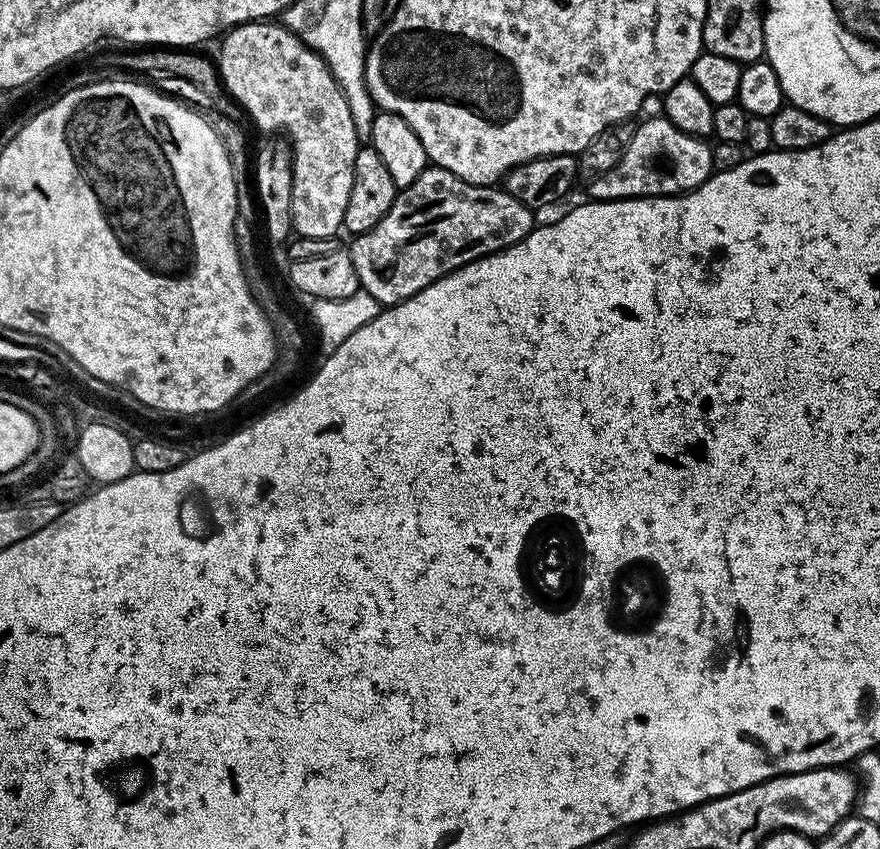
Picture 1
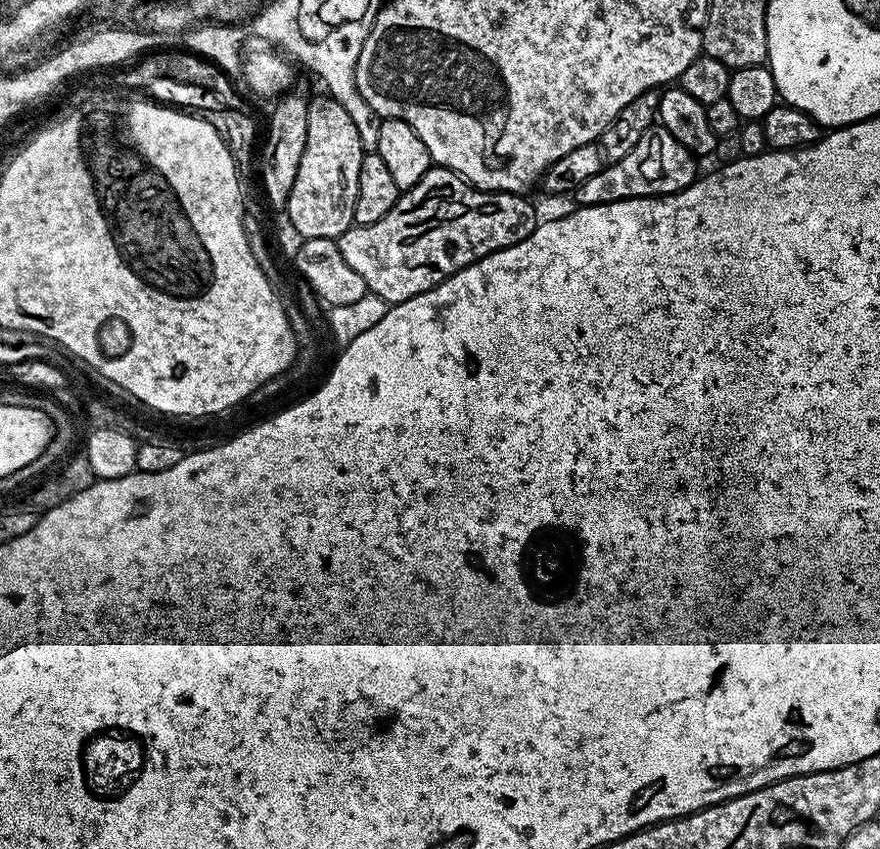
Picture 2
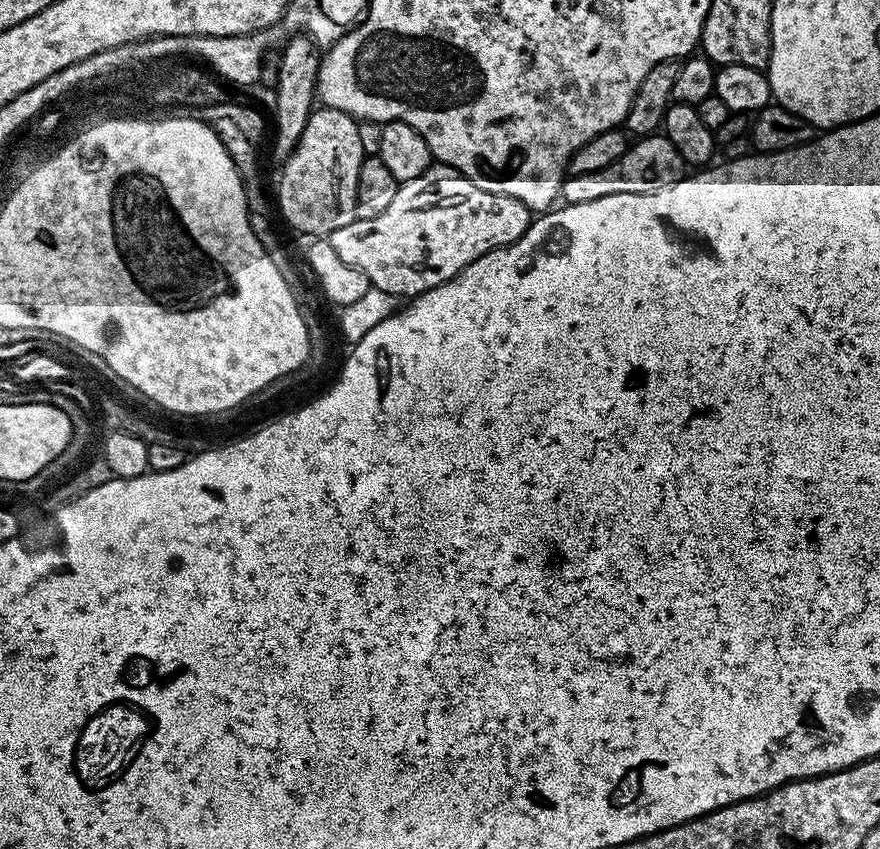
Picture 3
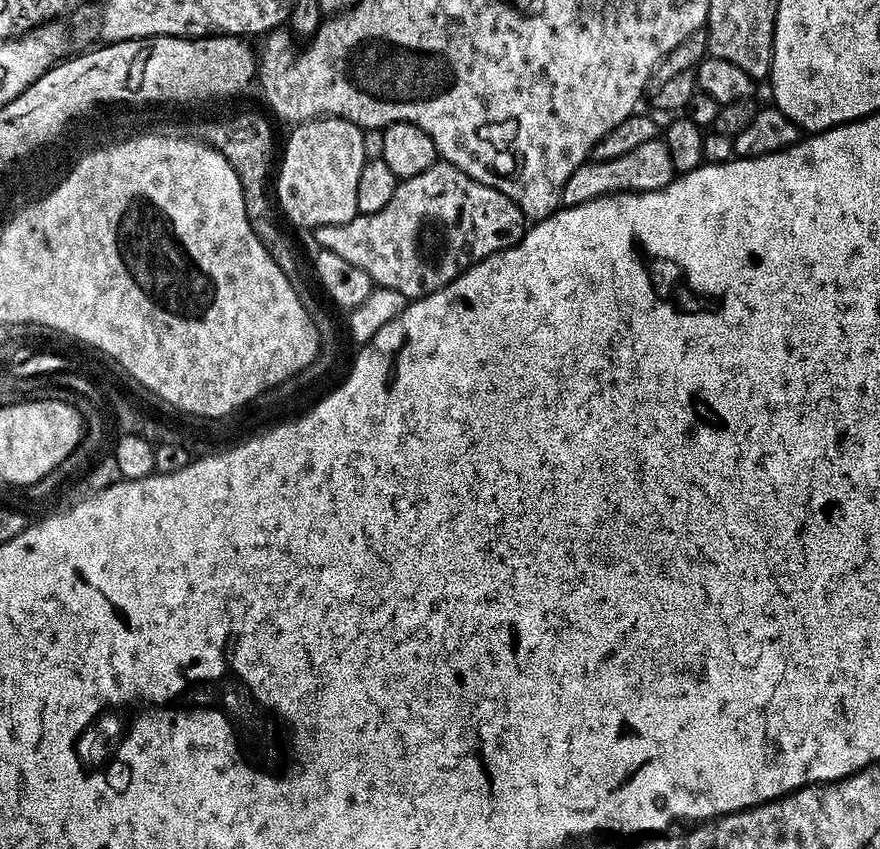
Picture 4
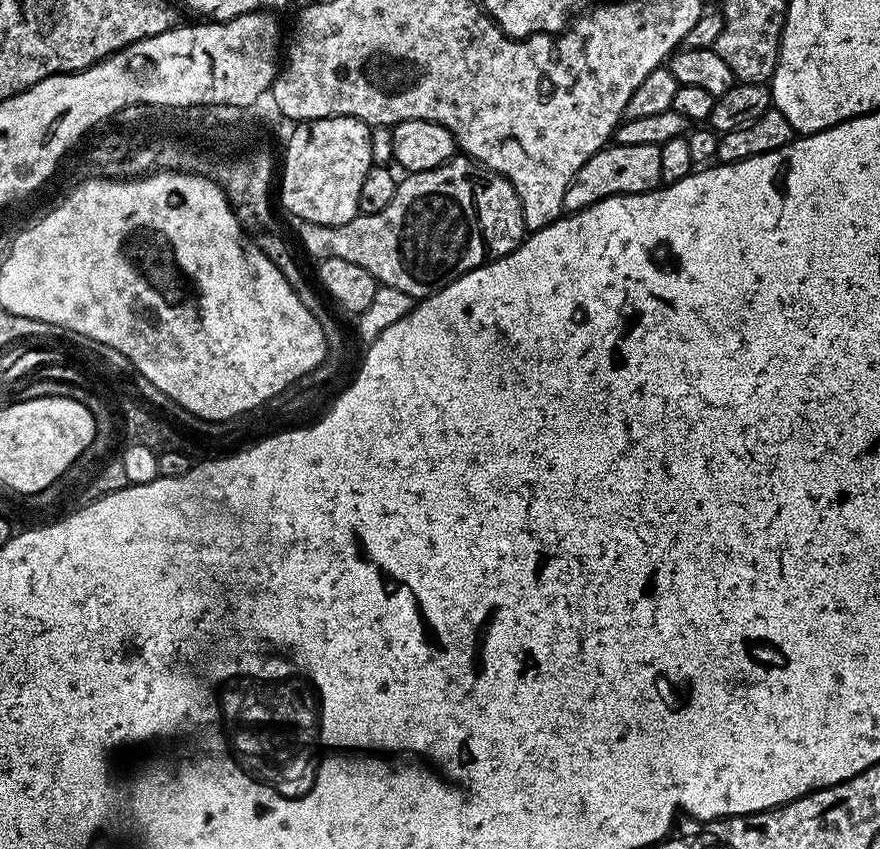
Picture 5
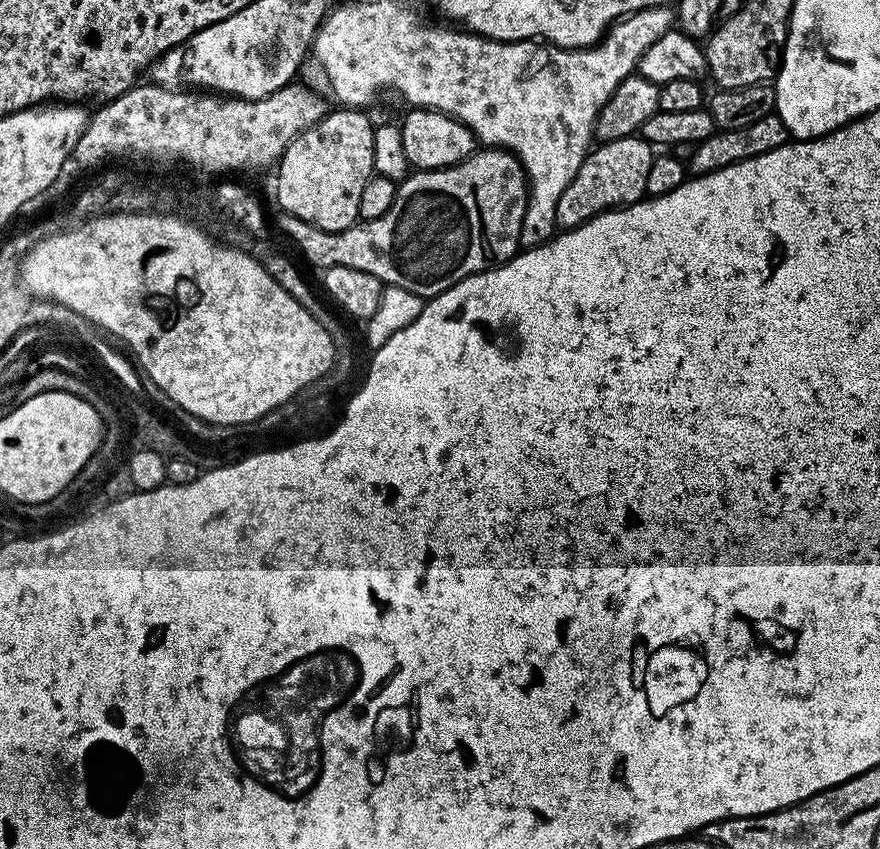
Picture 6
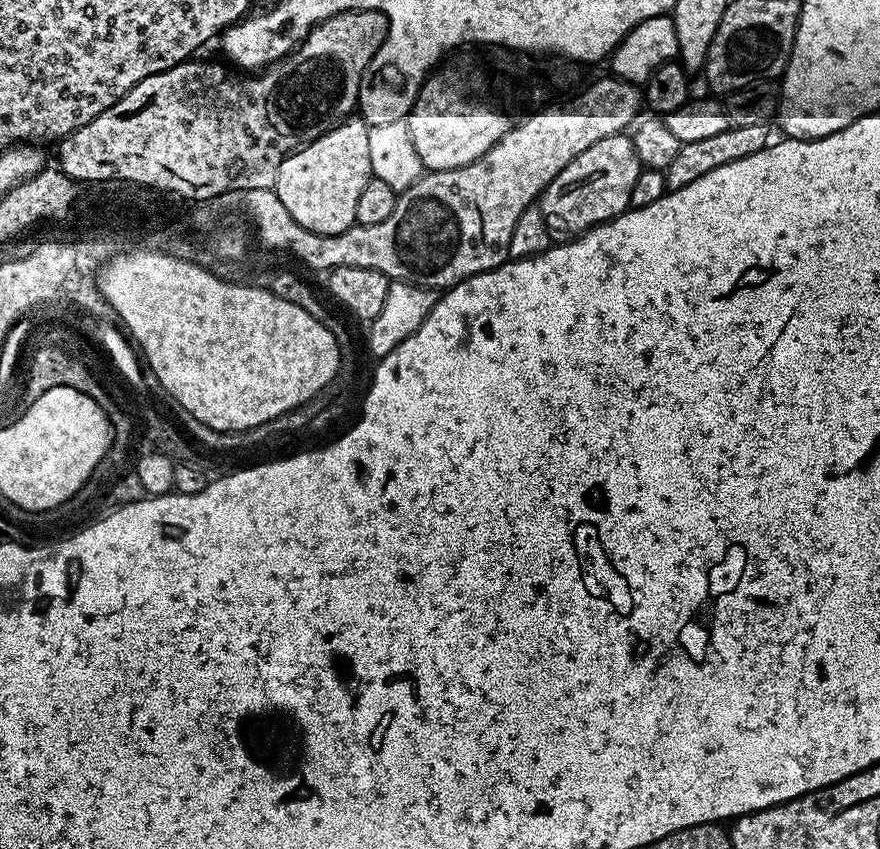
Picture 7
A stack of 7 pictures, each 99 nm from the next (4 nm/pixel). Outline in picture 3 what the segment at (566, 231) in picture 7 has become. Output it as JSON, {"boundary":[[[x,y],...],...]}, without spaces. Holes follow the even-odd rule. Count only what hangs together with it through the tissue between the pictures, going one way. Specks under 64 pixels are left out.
{"boundary":[[[653,134],[637,139],[618,158],[618,162],[610,162],[606,170],[594,170],[594,174],[569,175],[560,187],[564,204],[581,204],[594,202],[594,198],[606,198],[610,194],[646,194],[657,192],[671,184],[677,184],[686,175],[684,159],[674,150],[674,146],[663,134]]]}

